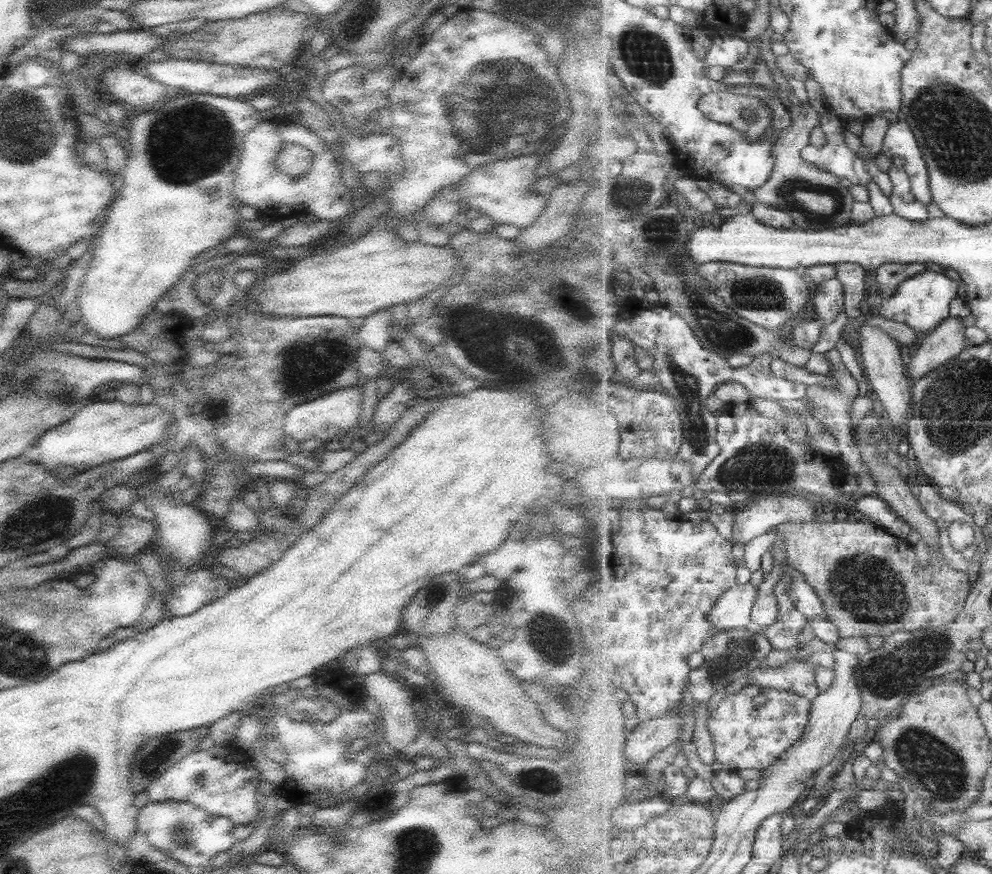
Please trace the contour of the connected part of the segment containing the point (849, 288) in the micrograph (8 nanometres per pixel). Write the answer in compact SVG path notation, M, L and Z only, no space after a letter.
M841 264L837 268L837 279L843 284L845 313L848 319L861 323L861 302L868 297L867 271L857 264Z

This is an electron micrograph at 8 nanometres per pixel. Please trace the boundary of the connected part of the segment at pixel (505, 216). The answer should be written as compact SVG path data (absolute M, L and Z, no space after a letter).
M537 154L500 159L478 166L457 182L460 203L482 210L482 214L489 216L496 225L514 224L525 229L537 220L548 201L547 194L529 191L529 186L542 174L543 168Z

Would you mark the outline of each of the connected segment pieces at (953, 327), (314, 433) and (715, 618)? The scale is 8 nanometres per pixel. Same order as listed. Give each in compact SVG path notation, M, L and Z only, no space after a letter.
M948 317L933 333L921 337L916 355L907 360L909 378L919 380L969 348L965 328L960 318Z
M361 384L343 387L342 389L332 390L329 394L315 398L311 402L303 402L295 406L285 416L282 430L284 435L290 436L297 443L311 438L319 438L326 443L339 432L346 432L357 424L361 406Z
M737 584L717 601L708 619L716 626L716 634L722 630L745 629L752 621L752 608L760 594L759 586Z

